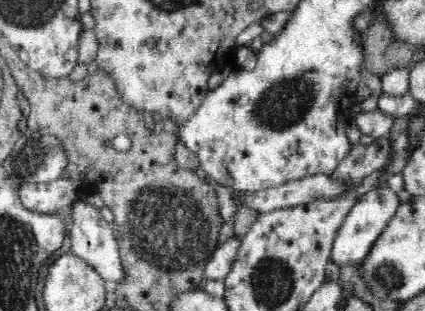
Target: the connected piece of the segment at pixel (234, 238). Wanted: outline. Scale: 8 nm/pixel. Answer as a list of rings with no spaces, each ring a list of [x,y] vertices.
[[[234,234],[226,242],[220,244],[205,267],[204,276],[206,280],[225,280],[232,273],[235,268],[234,262],[236,262],[238,252],[240,252],[240,242],[242,242],[242,238]]]

